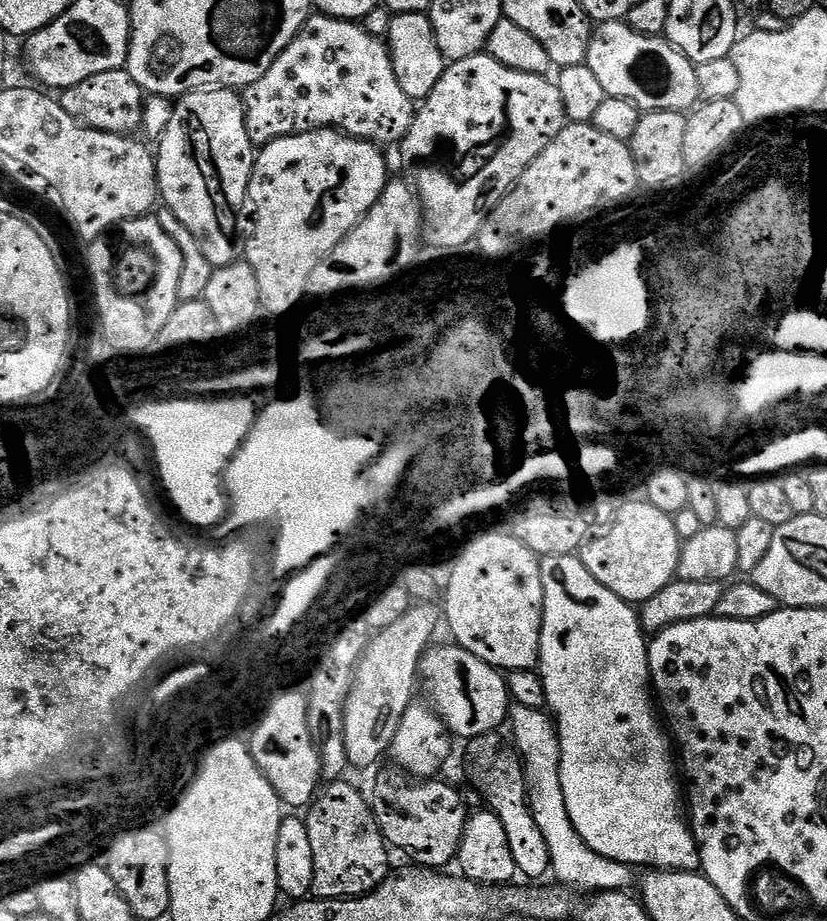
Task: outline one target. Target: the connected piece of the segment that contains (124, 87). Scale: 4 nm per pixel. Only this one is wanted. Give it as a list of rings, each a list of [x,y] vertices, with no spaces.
[[[110,70],[106,74],[94,74],[78,86],[63,89],[59,102],[70,114],[70,118],[80,121],[86,128],[97,128],[103,132],[113,132],[119,136],[135,133],[135,128],[144,120],[144,100],[146,93],[130,78],[126,70]]]

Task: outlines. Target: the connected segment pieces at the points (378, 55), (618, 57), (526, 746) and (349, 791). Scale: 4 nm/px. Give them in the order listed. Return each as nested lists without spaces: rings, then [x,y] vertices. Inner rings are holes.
[[[323,14],[308,17],[286,50],[278,54],[270,70],[266,70],[258,82],[243,89],[242,99],[246,130],[256,146],[269,144],[279,136],[311,132],[313,128],[330,128],[346,136],[369,140],[377,146],[396,146],[410,130],[417,110],[417,105],[402,90],[402,86],[398,86],[398,78],[394,78],[394,66],[390,62],[387,43],[379,36],[371,36],[363,23],[339,20]]]
[[[611,20],[596,24],[588,43],[590,70],[598,77],[605,97],[625,100],[640,109],[641,113],[671,112],[687,113],[697,107],[700,100],[696,65],[682,54],[664,36],[647,36],[630,30],[627,22]]]
[[[513,703],[508,713],[507,723],[512,724],[512,740],[523,765],[527,784],[528,808],[533,820],[538,824],[546,847],[549,850],[551,875],[556,875],[561,885],[569,890],[585,888],[585,893],[622,892],[631,889],[633,869],[627,864],[619,864],[586,846],[586,842],[574,830],[570,814],[566,810],[566,800],[562,798],[560,782],[560,736],[556,732],[553,717],[547,711]]]
[[[341,778],[327,785],[328,789],[321,791],[316,799],[312,801],[306,812],[306,823],[308,833],[310,834],[310,851],[314,853],[314,882],[312,883],[311,895],[318,900],[352,900],[356,896],[365,896],[367,892],[372,892],[383,880],[390,874],[388,868],[389,845],[386,843],[384,836],[380,833],[380,827],[376,825],[376,818],[372,815],[372,809],[369,801],[355,788],[352,784],[347,784],[347,779]]]

